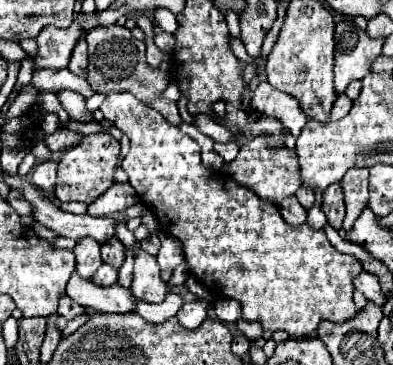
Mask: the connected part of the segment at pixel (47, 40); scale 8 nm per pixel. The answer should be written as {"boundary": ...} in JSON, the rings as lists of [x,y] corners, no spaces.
{"boundary":[[[72,23],[68,29],[58,29],[58,27],[44,29],[36,37],[36,41],[38,41],[38,55],[34,57],[36,67],[38,69],[68,67],[68,57],[72,57],[72,49],[76,47],[76,41],[84,33],[86,33],[86,29],[80,23]]]}

